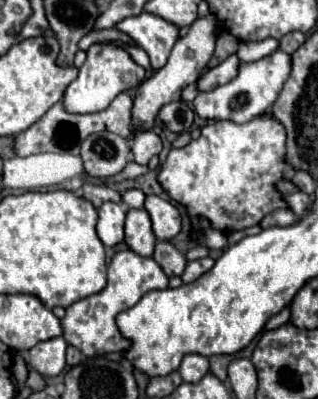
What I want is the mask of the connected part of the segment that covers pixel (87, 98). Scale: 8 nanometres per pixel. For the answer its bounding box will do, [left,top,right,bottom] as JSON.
[63,43,147,113]

